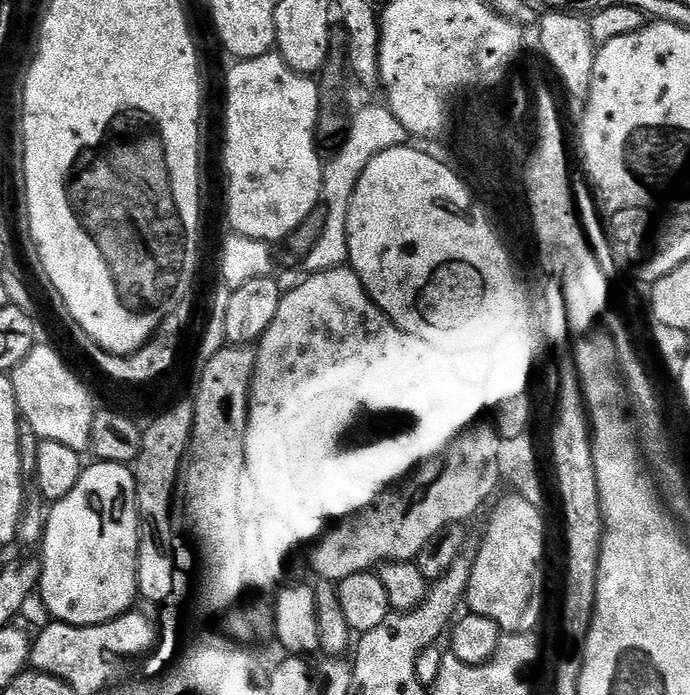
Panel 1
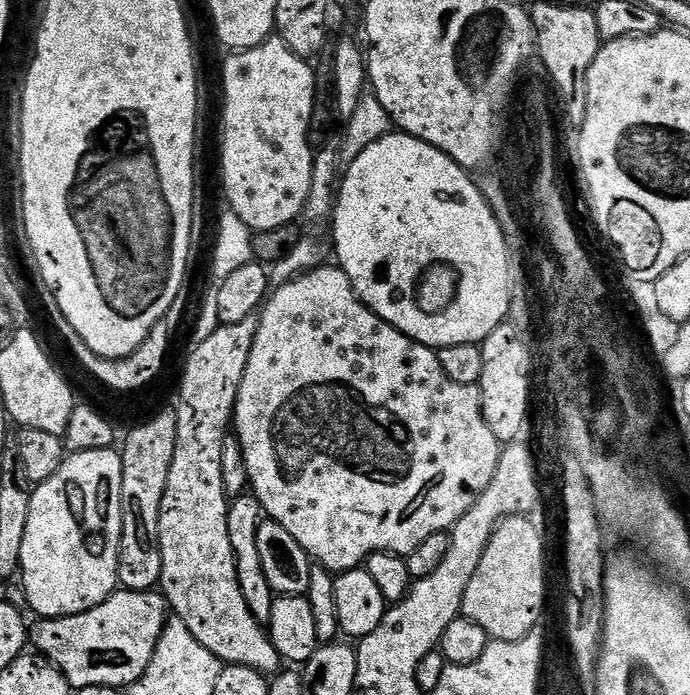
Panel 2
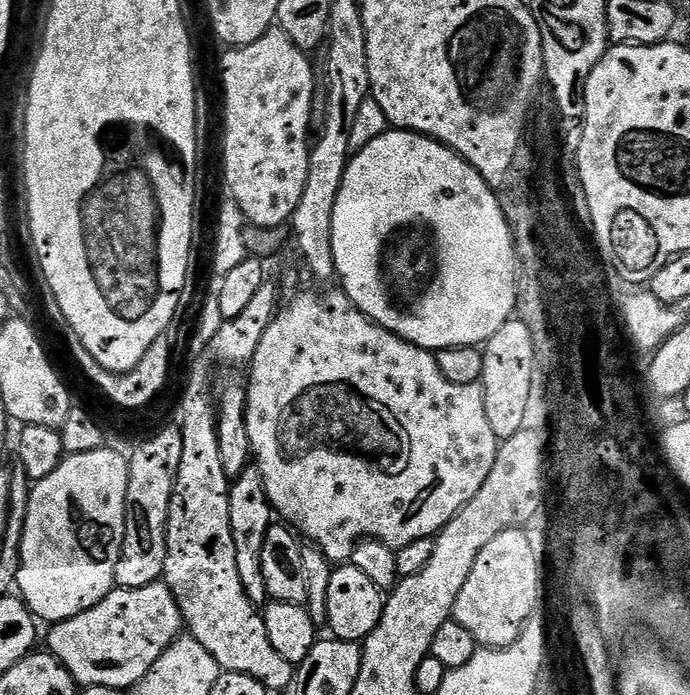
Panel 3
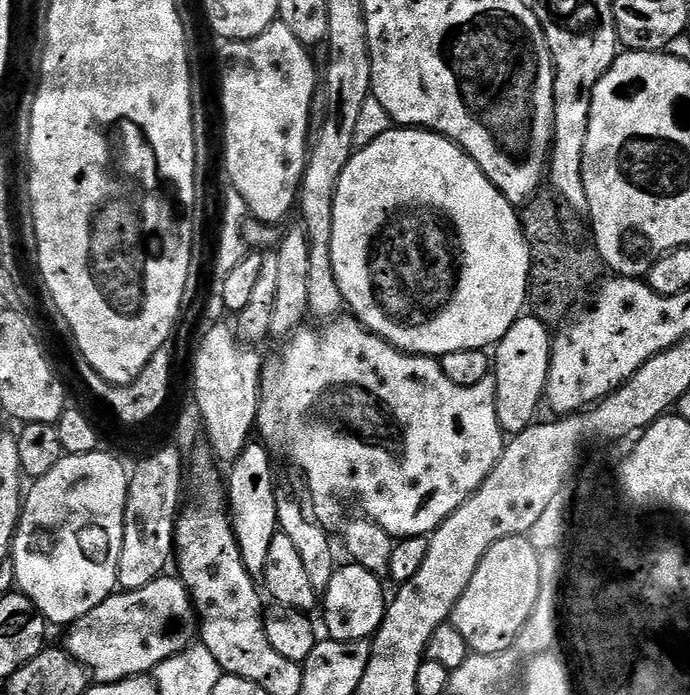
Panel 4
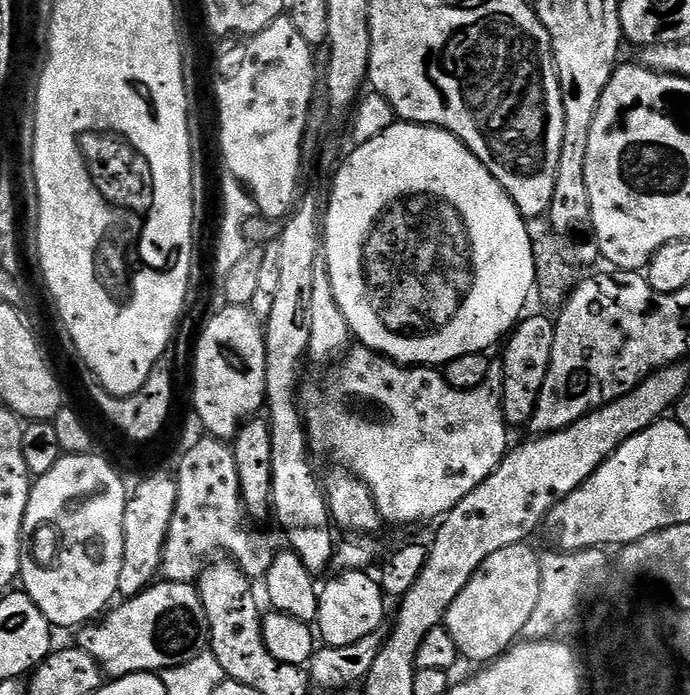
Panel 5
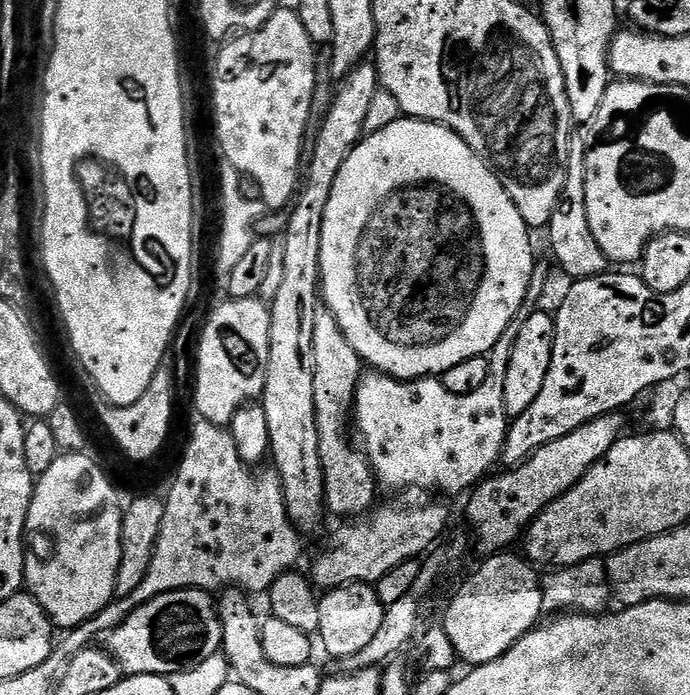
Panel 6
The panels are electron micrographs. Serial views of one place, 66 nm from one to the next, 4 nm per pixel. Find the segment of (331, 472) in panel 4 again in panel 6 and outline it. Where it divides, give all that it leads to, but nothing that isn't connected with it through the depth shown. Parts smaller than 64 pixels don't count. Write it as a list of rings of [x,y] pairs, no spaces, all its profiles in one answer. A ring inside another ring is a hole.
[[[525,302],[510,322],[510,326],[506,326],[499,344],[492,347],[488,361],[490,374],[486,382],[482,382],[482,386],[474,390],[474,394],[450,394],[450,390],[446,390],[444,381],[440,378],[396,380],[375,370],[365,371],[361,375],[356,387],[354,428],[358,436],[360,431],[360,436],[364,439],[363,451],[372,464],[377,481],[383,487],[385,484],[388,488],[437,488],[440,492],[467,493],[493,471],[492,467],[497,467],[510,423],[504,409],[506,370],[510,366],[510,354],[518,338],[518,330],[522,330],[522,322],[530,318],[533,310],[533,305]]]

